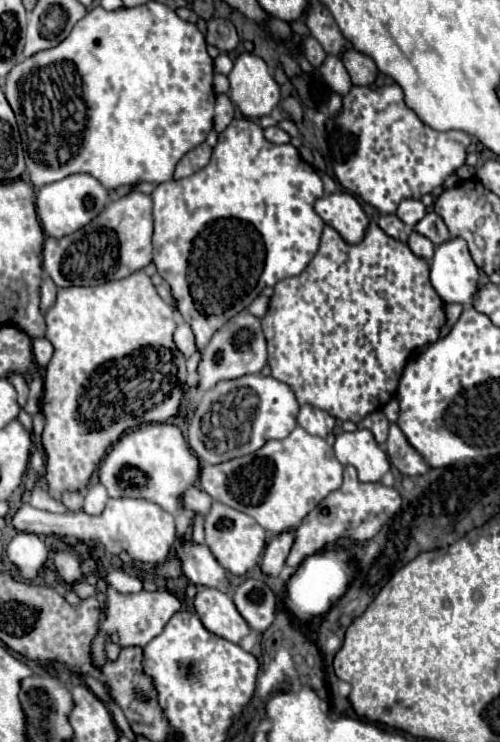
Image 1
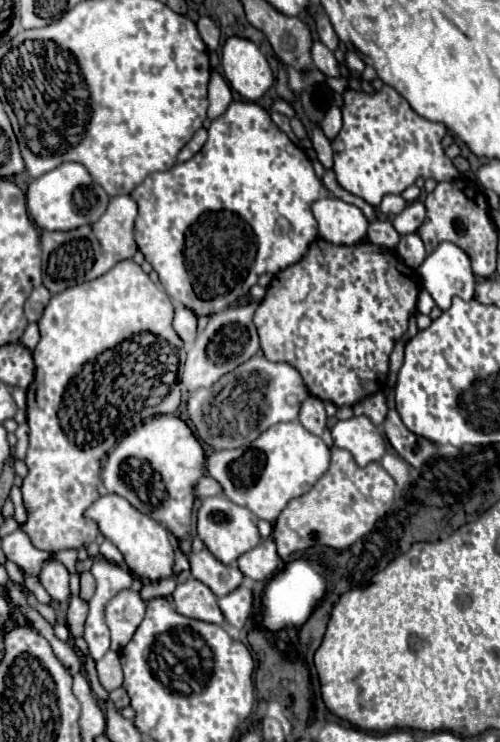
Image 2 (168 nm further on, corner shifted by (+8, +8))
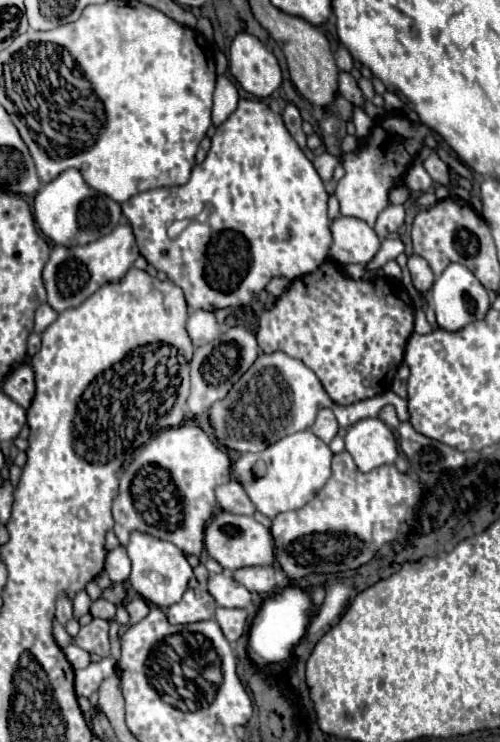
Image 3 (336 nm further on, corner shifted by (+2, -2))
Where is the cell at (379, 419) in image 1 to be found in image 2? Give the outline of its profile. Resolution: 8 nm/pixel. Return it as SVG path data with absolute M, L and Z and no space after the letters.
M374 393L354 405L354 415L366 415L370 417L370 421L374 421L374 425L382 425L386 411L388 411L388 405L386 405L384 393Z

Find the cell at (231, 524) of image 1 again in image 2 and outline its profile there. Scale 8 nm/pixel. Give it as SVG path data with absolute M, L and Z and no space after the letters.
M204 497L198 507L198 537L202 543L208 547L208 551L222 563L230 565L234 563L242 553L250 551L260 543L260 533L258 533L258 517L250 513L250 509L234 505L226 497Z

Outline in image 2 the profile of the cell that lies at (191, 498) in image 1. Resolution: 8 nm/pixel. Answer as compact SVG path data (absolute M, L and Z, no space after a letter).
M204 475L194 485L194 497L200 499L200 497L208 497L208 495L222 495L222 489L220 489L220 485L212 477Z

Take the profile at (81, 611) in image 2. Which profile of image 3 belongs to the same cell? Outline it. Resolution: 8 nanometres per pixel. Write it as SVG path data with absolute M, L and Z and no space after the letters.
M92 619L92 623L80 627L78 633L78 647L82 647L88 653L108 657L110 655L110 641L108 641L108 621L104 619Z

